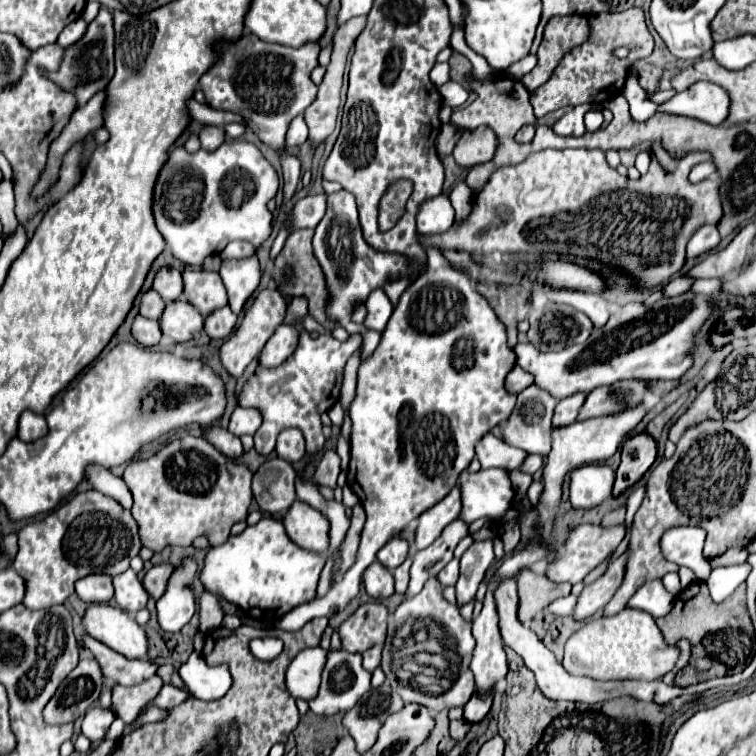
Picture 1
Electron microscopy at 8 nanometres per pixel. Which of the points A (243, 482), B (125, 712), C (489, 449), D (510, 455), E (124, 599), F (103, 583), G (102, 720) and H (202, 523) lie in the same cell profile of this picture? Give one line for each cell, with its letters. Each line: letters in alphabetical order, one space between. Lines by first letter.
A H
B
C D
E
F
G

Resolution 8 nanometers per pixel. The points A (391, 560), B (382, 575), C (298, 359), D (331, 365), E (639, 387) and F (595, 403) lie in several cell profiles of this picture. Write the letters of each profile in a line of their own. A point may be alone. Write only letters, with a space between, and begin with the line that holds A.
A
B
C D
E F

